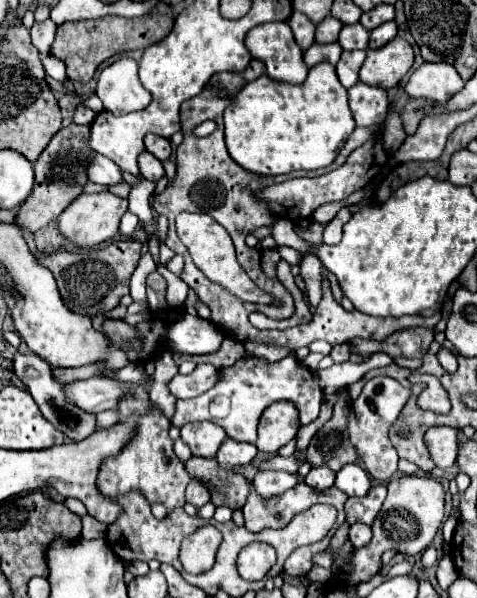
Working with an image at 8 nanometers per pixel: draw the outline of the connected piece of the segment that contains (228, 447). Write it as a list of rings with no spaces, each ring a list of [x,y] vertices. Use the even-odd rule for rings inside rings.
[[[243,357],[235,361],[235,365],[221,369],[219,381],[215,383],[215,387],[211,387],[203,395],[177,401],[177,409],[175,409],[171,423],[177,427],[183,427],[185,423],[193,423],[193,421],[213,421],[221,425],[227,431],[227,439],[221,443],[215,459],[227,467],[247,465],[257,455],[257,447],[251,443],[255,443],[257,439],[259,417],[275,401],[291,401],[297,407],[299,417],[311,423],[319,417],[319,407],[323,403],[323,389],[319,387],[319,383],[315,381],[309,369],[301,367],[297,359],[293,363],[293,357],[285,357],[279,363],[267,363],[257,357]],[[221,407],[225,407],[225,413],[213,411]],[[241,441],[247,441],[247,443],[241,443]]]

